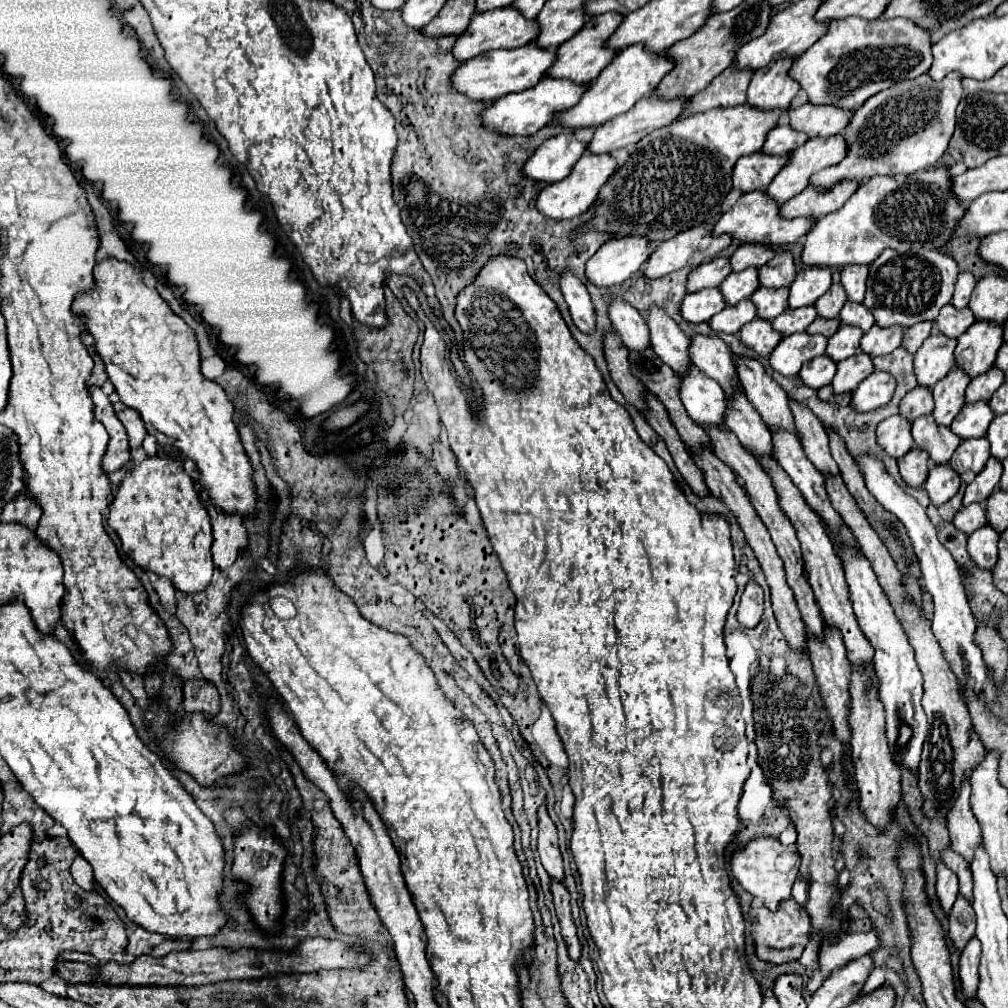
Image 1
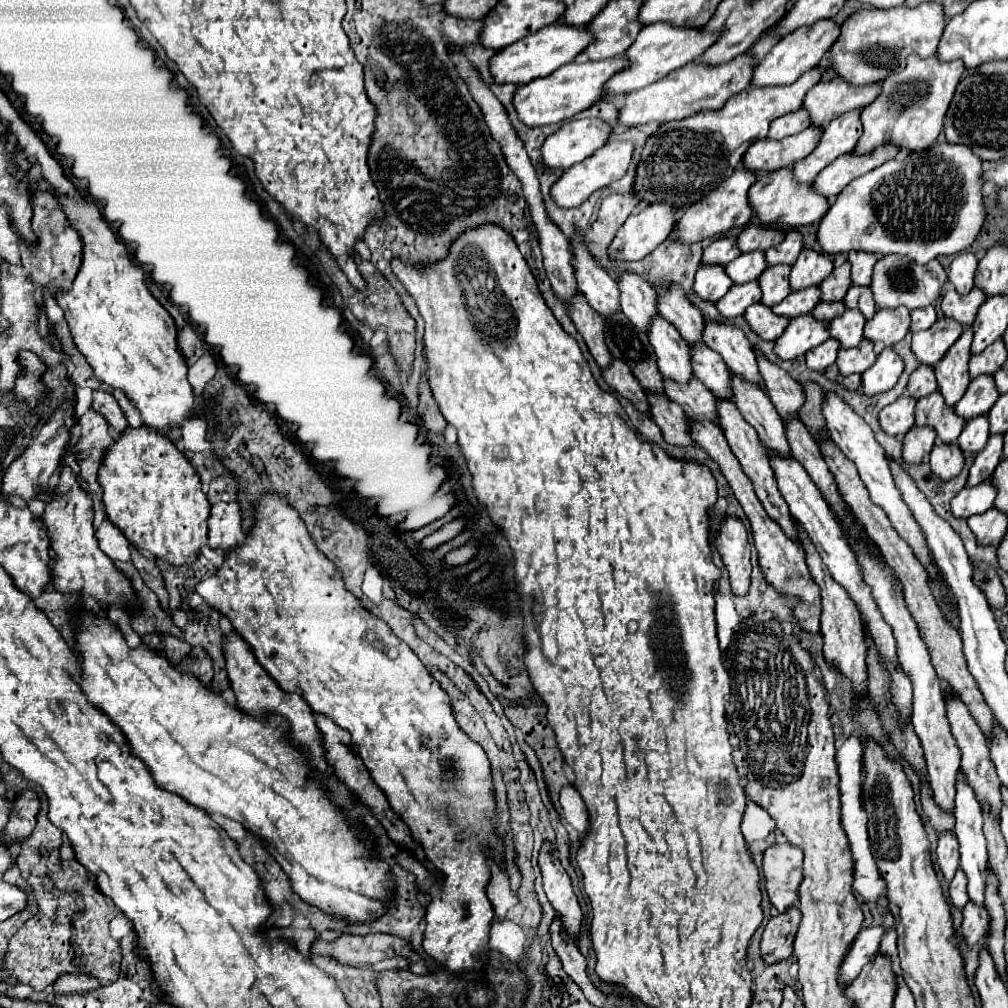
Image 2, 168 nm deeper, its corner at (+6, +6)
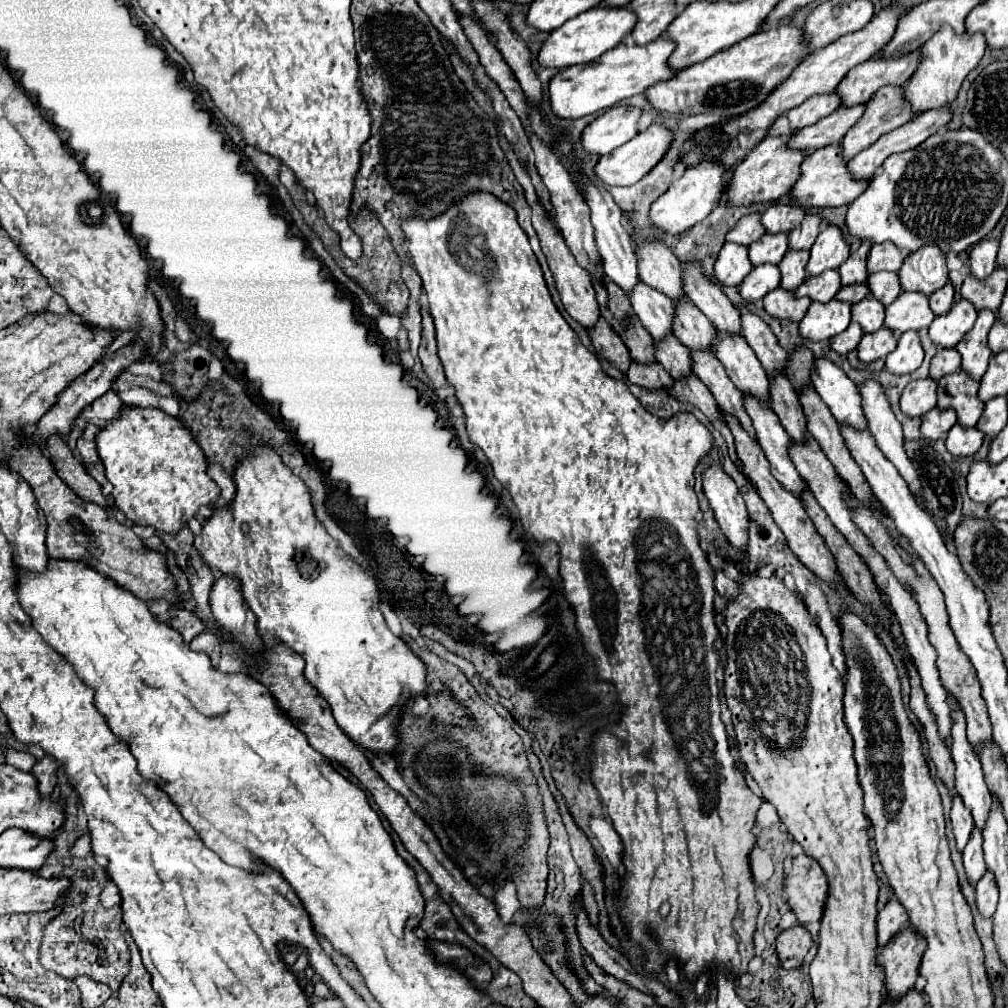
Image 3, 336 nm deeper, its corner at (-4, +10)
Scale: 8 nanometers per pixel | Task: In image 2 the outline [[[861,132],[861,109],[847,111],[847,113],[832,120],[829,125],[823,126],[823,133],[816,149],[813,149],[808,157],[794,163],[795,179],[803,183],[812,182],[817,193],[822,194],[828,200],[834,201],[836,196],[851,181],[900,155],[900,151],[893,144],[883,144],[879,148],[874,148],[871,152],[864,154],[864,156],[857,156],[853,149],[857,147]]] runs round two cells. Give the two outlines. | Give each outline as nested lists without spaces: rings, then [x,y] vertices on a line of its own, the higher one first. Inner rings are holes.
[[[861,109],[847,111],[832,120],[829,125],[823,126],[816,149],[813,149],[808,157],[794,163],[795,179],[803,183],[814,182],[820,171],[837,157],[853,152],[861,132]]]
[[[893,144],[880,145],[864,156],[857,156],[854,152],[840,155],[820,171],[812,182],[813,188],[828,200],[834,201],[851,181],[899,155],[900,151]]]

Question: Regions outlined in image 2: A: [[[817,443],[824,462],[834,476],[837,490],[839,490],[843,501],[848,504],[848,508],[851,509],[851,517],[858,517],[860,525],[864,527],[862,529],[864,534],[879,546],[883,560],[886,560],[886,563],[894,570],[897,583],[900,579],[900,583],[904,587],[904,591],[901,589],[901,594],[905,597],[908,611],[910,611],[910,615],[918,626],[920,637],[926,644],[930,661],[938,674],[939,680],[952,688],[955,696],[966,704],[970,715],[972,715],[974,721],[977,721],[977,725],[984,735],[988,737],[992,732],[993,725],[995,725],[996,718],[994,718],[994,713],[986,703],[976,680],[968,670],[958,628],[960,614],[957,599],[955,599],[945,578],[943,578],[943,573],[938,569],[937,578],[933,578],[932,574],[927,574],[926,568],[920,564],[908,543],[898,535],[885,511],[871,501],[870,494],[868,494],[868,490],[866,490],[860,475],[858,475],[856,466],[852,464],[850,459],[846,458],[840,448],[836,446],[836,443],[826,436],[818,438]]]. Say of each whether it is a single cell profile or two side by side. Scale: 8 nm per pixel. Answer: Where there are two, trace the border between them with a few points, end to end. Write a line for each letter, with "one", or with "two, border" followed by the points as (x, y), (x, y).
A: two, border (927, 574), (926, 580), (929, 590), (937, 603), (940, 613), (951, 623), (957, 625)

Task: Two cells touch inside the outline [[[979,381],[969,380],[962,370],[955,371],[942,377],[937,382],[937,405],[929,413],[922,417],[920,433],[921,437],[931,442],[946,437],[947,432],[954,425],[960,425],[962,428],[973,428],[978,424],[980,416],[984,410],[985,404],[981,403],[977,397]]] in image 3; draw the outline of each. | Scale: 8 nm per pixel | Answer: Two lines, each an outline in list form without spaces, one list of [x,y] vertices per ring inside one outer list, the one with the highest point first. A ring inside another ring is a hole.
[[[962,370],[942,377],[937,382],[937,409],[951,409],[962,428],[978,424],[985,404],[977,397],[979,381],[969,380]]]
[[[932,409],[921,420],[921,437],[931,440],[932,443],[946,437],[950,428],[957,425],[957,416],[955,416],[955,412],[951,409]]]

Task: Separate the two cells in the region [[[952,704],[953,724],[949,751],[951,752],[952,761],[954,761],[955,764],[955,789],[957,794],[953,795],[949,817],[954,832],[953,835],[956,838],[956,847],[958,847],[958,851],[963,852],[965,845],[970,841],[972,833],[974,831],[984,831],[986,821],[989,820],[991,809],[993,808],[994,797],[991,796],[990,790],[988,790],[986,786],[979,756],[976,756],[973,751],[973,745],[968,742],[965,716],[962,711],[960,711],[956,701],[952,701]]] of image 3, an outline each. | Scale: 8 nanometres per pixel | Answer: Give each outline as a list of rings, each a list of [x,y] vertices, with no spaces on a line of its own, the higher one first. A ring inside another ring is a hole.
[[[952,701],[952,739],[949,751],[951,752],[952,761],[955,764],[955,789],[963,804],[969,809],[971,817],[974,818],[975,831],[982,832],[986,827],[986,821],[989,820],[991,809],[993,808],[994,797],[991,796],[990,790],[986,786],[983,776],[983,769],[979,756],[973,751],[973,745],[967,739],[967,723],[965,716],[960,711],[956,701]]]
[[[958,794],[953,795],[949,815],[954,832],[953,835],[956,838],[956,847],[958,847],[958,851],[963,852],[965,845],[969,843],[970,837],[975,831],[975,825],[974,818],[971,817],[969,809],[963,804]]]

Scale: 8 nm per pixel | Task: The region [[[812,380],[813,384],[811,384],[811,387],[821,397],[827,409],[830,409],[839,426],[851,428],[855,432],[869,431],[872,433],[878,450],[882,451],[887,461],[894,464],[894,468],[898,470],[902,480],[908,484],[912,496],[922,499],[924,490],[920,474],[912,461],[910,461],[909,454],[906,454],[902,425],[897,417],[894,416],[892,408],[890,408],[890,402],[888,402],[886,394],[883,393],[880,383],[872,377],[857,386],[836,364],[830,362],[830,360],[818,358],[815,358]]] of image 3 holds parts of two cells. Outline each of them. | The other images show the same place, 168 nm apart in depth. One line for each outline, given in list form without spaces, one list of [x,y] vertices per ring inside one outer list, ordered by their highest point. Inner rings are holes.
[[[815,358],[812,380],[811,387],[830,409],[839,426],[855,432],[869,430],[859,386],[842,369],[830,360]]]
[[[872,377],[863,384],[860,384],[859,390],[860,394],[862,394],[863,409],[865,410],[867,421],[869,421],[868,431],[872,433],[878,450],[882,451],[887,461],[894,464],[894,468],[898,470],[902,480],[908,484],[912,496],[917,499],[922,499],[924,497],[924,490],[920,474],[916,470],[916,467],[914,467],[912,461],[910,461],[909,454],[906,454],[902,425],[897,417],[894,416],[892,408],[890,408],[890,402],[888,402],[886,394],[883,393],[882,386]]]

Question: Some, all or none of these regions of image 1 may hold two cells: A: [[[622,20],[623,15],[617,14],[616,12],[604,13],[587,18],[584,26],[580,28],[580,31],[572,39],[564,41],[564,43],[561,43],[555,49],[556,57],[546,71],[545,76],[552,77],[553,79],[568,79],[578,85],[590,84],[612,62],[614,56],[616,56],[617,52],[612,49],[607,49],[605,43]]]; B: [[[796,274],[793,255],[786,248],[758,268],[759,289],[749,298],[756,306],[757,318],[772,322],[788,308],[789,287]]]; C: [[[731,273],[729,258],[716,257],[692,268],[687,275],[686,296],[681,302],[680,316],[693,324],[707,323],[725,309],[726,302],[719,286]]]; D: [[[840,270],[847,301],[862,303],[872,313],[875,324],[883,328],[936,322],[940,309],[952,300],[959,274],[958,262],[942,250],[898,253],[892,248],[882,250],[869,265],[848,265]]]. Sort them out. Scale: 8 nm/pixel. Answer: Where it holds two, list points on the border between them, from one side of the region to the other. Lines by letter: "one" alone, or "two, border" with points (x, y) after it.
A: one
B: two, border (759, 287), (774, 288), (788, 288)
C: two, border (718, 288), (702, 288), (696, 292), (686, 294)
D: two, border (869, 265), (865, 284), (862, 302)

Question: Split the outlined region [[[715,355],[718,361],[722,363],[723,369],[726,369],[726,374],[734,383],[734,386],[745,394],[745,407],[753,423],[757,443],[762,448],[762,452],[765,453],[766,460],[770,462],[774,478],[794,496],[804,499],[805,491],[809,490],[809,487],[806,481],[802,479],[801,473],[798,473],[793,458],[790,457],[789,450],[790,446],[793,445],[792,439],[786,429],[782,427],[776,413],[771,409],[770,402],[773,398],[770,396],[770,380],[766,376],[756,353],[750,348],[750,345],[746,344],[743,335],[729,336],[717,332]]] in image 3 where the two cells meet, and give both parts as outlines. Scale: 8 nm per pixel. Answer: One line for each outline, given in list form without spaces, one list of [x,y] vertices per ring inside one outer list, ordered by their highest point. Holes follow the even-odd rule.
[[[717,332],[715,355],[741,393],[771,408],[770,380],[743,335],[729,336]]]
[[[745,396],[744,402],[757,435],[757,443],[765,453],[766,460],[770,462],[774,478],[794,496],[804,499],[809,487],[790,457],[789,450],[793,442],[789,433],[782,427],[771,408],[756,403],[750,396]]]

